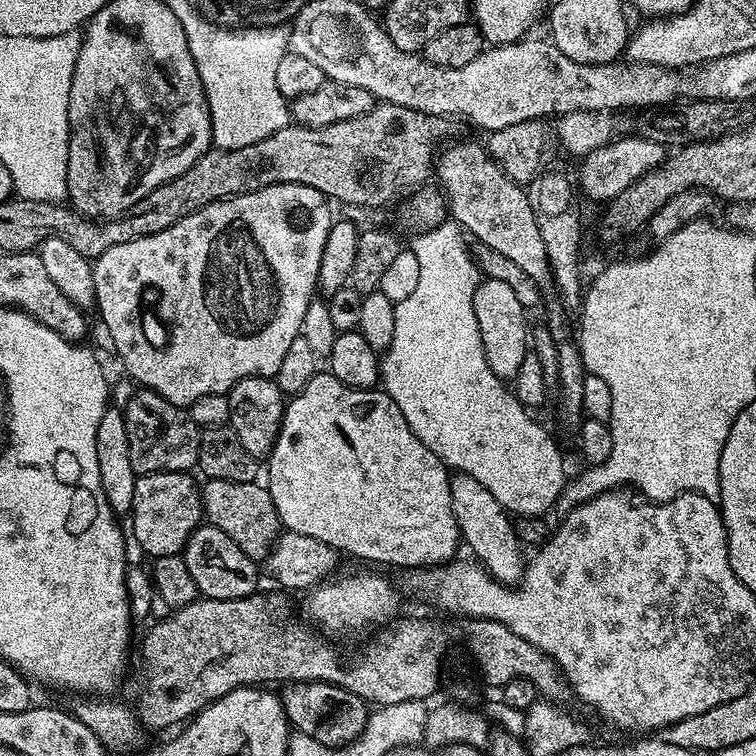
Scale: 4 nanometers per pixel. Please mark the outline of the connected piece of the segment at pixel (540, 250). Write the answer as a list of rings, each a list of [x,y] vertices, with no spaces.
[[[460,140],[457,144],[451,144],[439,153],[434,164],[434,176],[440,179],[438,184],[444,193],[451,219],[473,241],[481,240],[479,243],[483,247],[510,258],[525,274],[530,274],[541,293],[552,292],[552,268],[527,191],[504,173],[503,167],[493,160],[483,143]]]

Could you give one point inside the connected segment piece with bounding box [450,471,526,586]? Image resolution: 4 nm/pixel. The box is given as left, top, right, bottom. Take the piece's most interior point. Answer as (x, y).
(489, 531)

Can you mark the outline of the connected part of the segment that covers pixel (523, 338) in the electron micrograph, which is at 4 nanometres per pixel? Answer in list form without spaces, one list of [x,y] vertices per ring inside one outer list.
[[[484,278],[474,290],[474,314],[478,318],[478,330],[482,334],[484,357],[490,370],[494,370],[496,377],[505,382],[516,377],[524,357],[530,352],[530,323],[528,324],[528,316],[524,311],[526,305],[518,302],[518,294],[514,294],[514,290],[506,282]]]

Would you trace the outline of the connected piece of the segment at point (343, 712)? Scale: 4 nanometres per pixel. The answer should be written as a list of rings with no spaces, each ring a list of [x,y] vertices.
[[[305,680],[287,685],[285,692],[279,693],[284,704],[284,713],[288,716],[289,725],[299,735],[314,738],[331,748],[345,748],[362,734],[368,721],[369,705],[358,694],[341,684],[329,684],[326,680]]]

